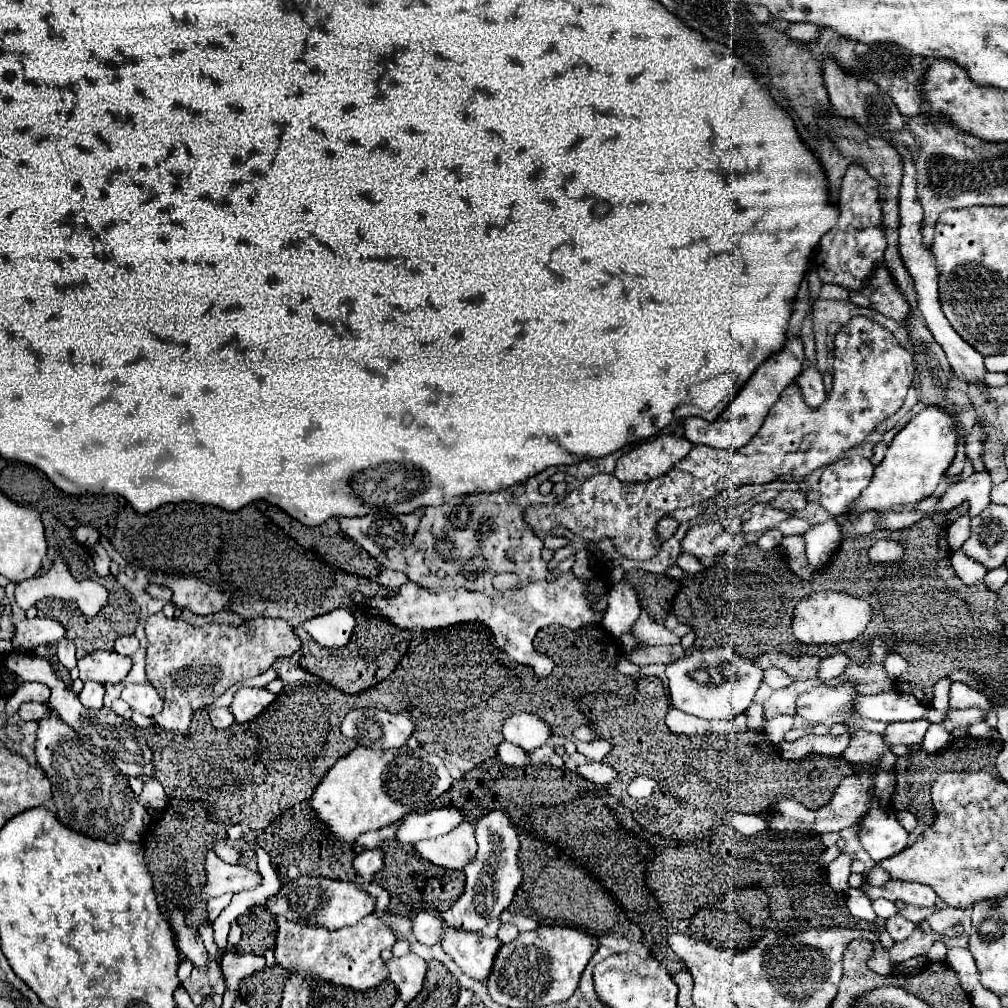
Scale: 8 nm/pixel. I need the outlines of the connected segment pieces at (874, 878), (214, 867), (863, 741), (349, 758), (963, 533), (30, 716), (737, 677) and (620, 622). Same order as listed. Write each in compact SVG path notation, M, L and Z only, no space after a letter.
M875 866L873 870L871 870L871 874L869 874L869 884L873 884L873 886L881 886L881 884L885 884L885 882L889 882L891 880L891 876L887 874L887 870L883 870L881 866Z
M213 850L206 853L205 866L207 866L207 882L205 886L199 890L201 892L201 900L209 900L215 896L223 896L227 892L241 892L241 890L249 890L261 884L261 874L253 872L245 866L231 866L227 862L223 862Z
M855 730L851 734L851 742L845 748L843 758L847 762L875 764L875 766L883 766L883 768L891 768L897 762L897 756L891 750L883 752L883 738L875 732L867 732L867 730Z
M357 744L355 750L343 756L325 774L313 792L311 806L335 840L355 842L359 834L389 826L413 810L423 808L419 802L431 804L451 788L451 782L453 778L435 752L425 752L421 748L411 750L409 746L373 750Z
M961 516L957 522L953 522L947 530L947 536L951 550L961 550L965 540L969 538L969 516Z
M25 702L19 708L19 716L23 720L41 720L47 714L47 708L39 702Z
M691 646L683 658L667 664L665 676L669 680L671 704L677 710L705 720L729 720L749 708L763 680L763 670L739 656L731 646L717 646L705 650Z
M621 580L611 586L607 610L603 616L603 626L613 636L621 636L629 632L639 616L639 596L637 590L627 582Z

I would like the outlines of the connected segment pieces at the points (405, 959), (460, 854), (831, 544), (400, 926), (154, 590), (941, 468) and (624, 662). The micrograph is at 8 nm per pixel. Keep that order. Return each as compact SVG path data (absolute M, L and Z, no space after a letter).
M405 954L395 960L387 960L389 968L389 980L397 986L399 998L409 1004L415 994L423 988L425 972L427 972L427 962L419 958L417 954Z
M465 822L463 826L455 828L451 834L415 844L415 850L425 860L429 860L437 866L451 868L451 870L463 870L477 854L473 826L469 822Z
M835 518L813 526L809 532L803 534L803 538L807 546L807 560L815 570L827 564L827 558L831 558L831 554L839 548L841 542L841 534Z
M385 912L383 914L383 918L381 918L385 924L389 924L389 926L393 926L397 932L401 932L401 934L411 934L411 920L407 920L407 918L395 918L395 916L391 916L389 912Z
M151 584L151 586L145 588L145 592L147 592L151 598L157 598L157 600L165 600L165 602L171 600L171 590L165 590L163 586L155 586L155 584Z
M935 406L923 408L889 444L883 462L875 468L871 484L863 490L849 512L849 516L867 512L867 510L889 510L891 506L915 504L923 498L929 498L939 484L939 476L947 472L957 452L957 430L955 418Z
M621 656L619 660L617 660L617 672L619 674L623 674L623 676L633 676L633 674L637 674L639 672L639 666L637 664L633 664L631 660L627 660L625 656Z

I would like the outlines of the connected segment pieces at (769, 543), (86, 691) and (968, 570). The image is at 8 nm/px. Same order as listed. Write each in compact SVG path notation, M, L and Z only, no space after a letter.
M773 528L773 530L769 530L765 536L761 536L761 538L757 540L757 546L763 548L763 550L771 550L771 548L779 546L781 540L783 540L783 534L781 534L777 528Z
M85 682L83 690L79 692L79 700L83 706L99 710L103 706L103 684L99 682Z
M953 552L951 564L963 582L981 582L987 574L987 568L983 564L971 560L965 552Z

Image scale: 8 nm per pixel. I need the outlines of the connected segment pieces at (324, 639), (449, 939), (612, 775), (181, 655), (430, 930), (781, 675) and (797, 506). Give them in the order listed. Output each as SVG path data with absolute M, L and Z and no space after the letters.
M339 608L329 614L305 620L299 628L305 630L315 642L319 642L319 646L327 650L341 650L351 642L355 626L355 616L349 610Z
M443 924L441 948L445 954L453 958L453 962L471 978L483 982L487 978L487 970L491 970L491 958L495 958L495 950L499 950L499 938L487 938L479 932L467 932L449 928Z
M591 762L591 764L583 764L583 766L577 766L577 770L575 770L579 776L583 776L585 780L589 780L589 782L595 782L595 784L609 784L611 780L615 780L617 778L617 772L611 768L611 766L607 766L607 764L601 764L601 762Z
M157 612L147 618L145 636L145 674L163 700L163 710L153 720L157 726L181 734L189 730L197 710L205 710L231 686L263 674L279 656L291 656L301 648L301 640L285 620L263 616L247 620L241 626L205 624L195 628L179 618L169 620L163 612Z
M419 914L413 920L413 936L421 942L421 944L437 944L439 942L439 918L431 918L431 914Z
M767 668L765 670L765 682L771 686L771 688L787 688L793 684L793 680L779 668Z
M785 490L785 492L781 492L781 494L771 502L773 508L785 510L785 512L801 510L801 508L805 508L805 504L807 504L807 496L805 496L805 492L799 492L799 490L797 490L797 492Z

